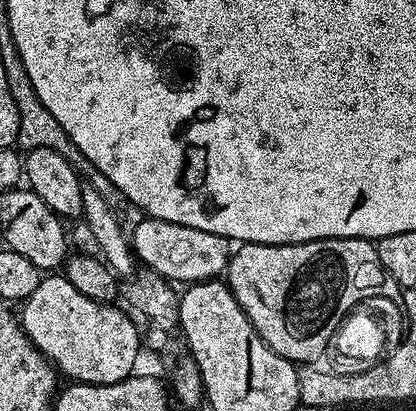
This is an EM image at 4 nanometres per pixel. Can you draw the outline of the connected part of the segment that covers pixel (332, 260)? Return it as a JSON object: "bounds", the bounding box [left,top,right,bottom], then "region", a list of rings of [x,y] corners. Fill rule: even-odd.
{"bounds":[227,239,387,365],"region":[[[312,239],[306,243],[241,243],[238,248],[238,251],[236,248],[230,254],[227,268],[227,282],[231,293],[235,297],[235,301],[239,301],[243,313],[247,313],[251,325],[255,325],[259,337],[263,337],[265,344],[271,349],[275,349],[275,353],[279,353],[294,365],[309,365],[317,361],[317,358],[328,349],[333,334],[335,336],[338,334],[339,328],[349,312],[358,305],[372,300],[374,293],[382,290],[386,286],[384,283],[387,283],[387,276],[381,269],[376,246],[368,239]]]}

